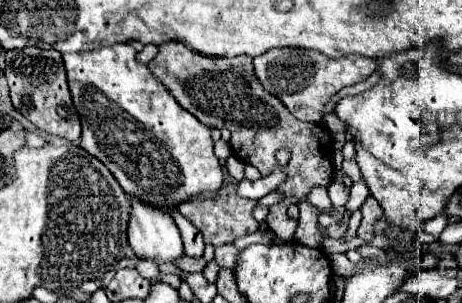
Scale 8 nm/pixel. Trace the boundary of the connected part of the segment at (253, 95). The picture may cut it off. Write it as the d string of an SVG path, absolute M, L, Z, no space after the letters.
M166 41L160 45L158 55L150 61L150 71L166 85L174 99L206 127L230 129L230 147L234 155L240 161L254 165L262 175L274 169L276 153L280 149L286 149L290 153L290 163L286 165L288 179L276 188L286 195L286 199L270 207L266 223L280 241L292 241L296 221L288 217L288 205L306 199L308 191L314 185L328 187L332 183L334 147L330 133L318 123L298 121L278 97L272 97L268 91L264 91L262 83L254 75L250 57L208 57L190 51L180 41Z

